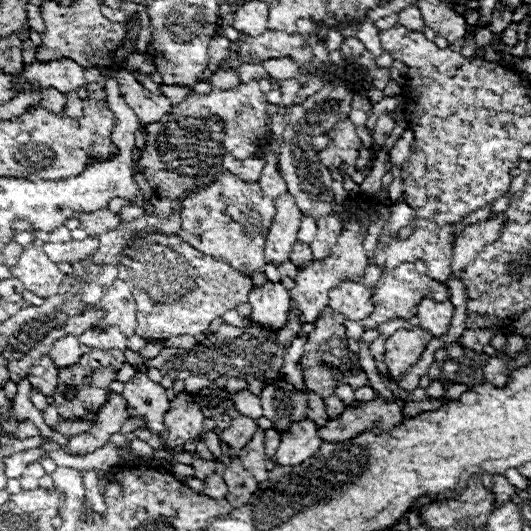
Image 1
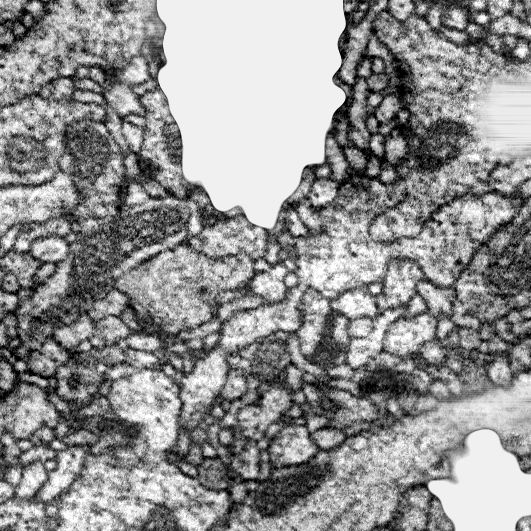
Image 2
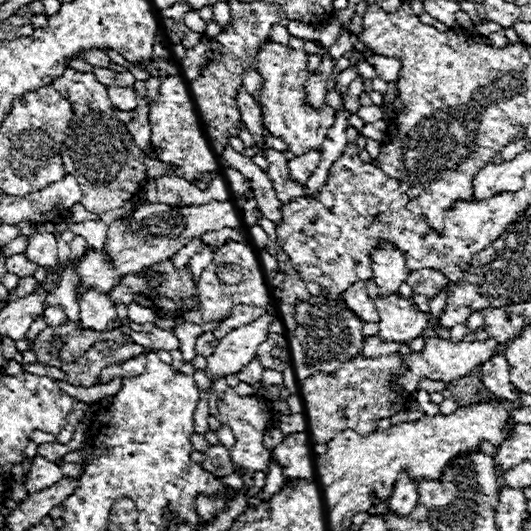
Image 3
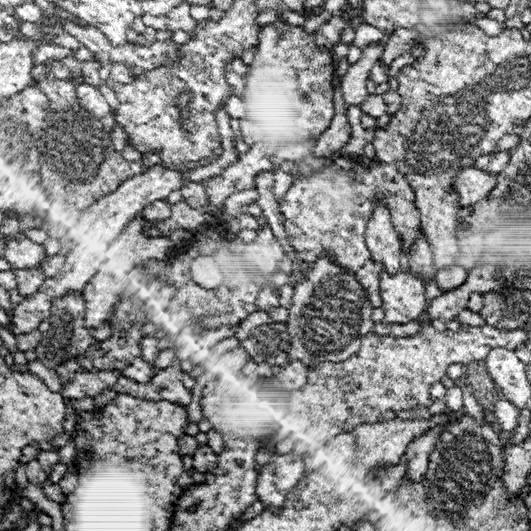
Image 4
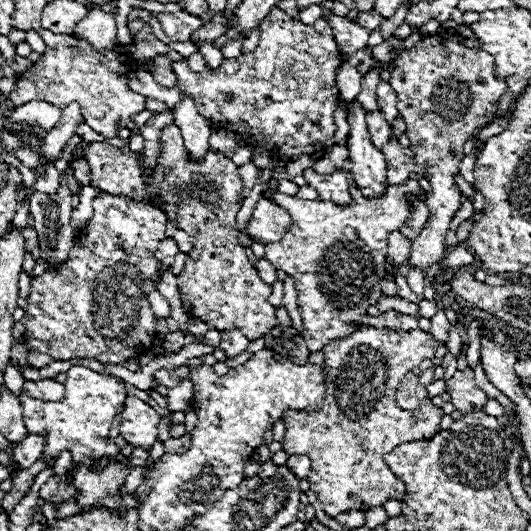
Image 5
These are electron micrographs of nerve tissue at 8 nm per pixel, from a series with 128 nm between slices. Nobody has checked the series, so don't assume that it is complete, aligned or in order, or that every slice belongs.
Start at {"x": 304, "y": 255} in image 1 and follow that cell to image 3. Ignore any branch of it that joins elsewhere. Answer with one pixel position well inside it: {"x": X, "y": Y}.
{"x": 264, "y": 191}

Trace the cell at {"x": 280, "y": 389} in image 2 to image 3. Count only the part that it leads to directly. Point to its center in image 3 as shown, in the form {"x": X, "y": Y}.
{"x": 327, "y": 335}

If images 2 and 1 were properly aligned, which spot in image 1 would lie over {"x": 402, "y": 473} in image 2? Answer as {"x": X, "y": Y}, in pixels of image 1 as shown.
{"x": 402, "y": 473}

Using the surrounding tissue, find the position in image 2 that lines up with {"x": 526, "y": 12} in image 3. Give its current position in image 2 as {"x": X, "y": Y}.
{"x": 530, "y": 10}

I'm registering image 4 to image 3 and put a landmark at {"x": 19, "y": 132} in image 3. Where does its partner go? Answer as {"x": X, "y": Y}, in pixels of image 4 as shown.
{"x": 0, "y": 131}

